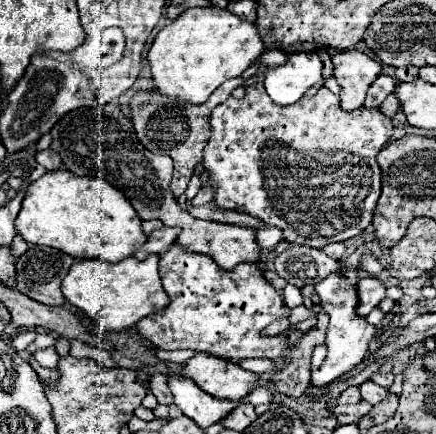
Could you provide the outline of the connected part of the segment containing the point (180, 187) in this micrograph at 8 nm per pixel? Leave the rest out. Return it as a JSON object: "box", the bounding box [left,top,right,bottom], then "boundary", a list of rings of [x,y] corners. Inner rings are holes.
{"box":[129,77,243,197],"boundary":[[[243,77],[237,79],[229,79],[225,81],[217,93],[213,93],[205,103],[201,105],[193,105],[189,101],[181,101],[175,97],[167,97],[163,93],[159,93],[157,89],[153,91],[139,91],[129,107],[131,107],[131,121],[137,133],[137,139],[141,141],[141,145],[145,149],[149,149],[151,153],[159,153],[159,155],[169,155],[173,159],[173,179],[171,179],[171,191],[175,197],[183,195],[187,189],[187,183],[195,171],[195,167],[203,161],[203,149],[211,137],[211,125],[209,125],[209,117],[211,111],[227,101],[227,97],[231,95],[231,91],[239,85],[243,85]]]}

